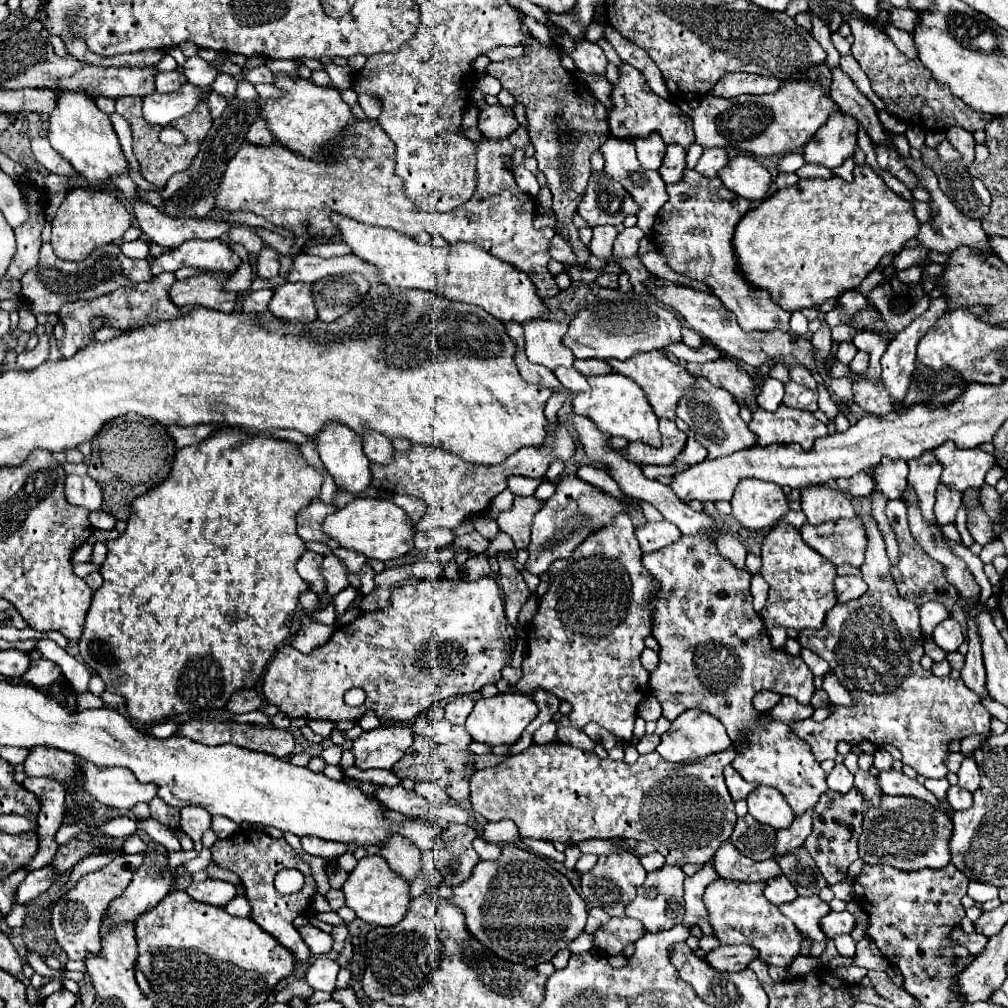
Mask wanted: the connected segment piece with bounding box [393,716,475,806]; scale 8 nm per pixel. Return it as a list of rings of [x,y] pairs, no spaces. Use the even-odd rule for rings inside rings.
[[[419,716],[413,722],[413,738],[415,742],[405,752],[405,756],[393,766],[393,772],[403,780],[411,778],[415,782],[429,780],[445,788],[451,800],[459,802],[461,806],[469,806],[469,778],[471,778],[471,766],[475,760],[475,754],[467,750],[471,738],[463,726],[453,726],[445,720],[433,722],[427,716]]]

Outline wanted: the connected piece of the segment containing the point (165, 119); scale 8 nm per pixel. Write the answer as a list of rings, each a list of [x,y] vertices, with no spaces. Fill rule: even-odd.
[[[185,84],[183,90],[173,94],[153,92],[143,96],[143,116],[151,124],[169,126],[173,120],[189,114],[201,102],[201,88],[193,84]]]

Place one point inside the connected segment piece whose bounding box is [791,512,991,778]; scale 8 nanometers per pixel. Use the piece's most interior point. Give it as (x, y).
(873, 644)

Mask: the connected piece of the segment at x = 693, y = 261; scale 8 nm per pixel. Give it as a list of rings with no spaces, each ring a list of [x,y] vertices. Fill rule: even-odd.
[[[685,170],[685,176],[667,186],[669,200],[659,210],[655,220],[653,242],[667,258],[667,264],[693,280],[711,288],[711,292],[737,316],[743,330],[789,330],[789,312],[771,300],[769,292],[751,286],[741,274],[739,260],[733,248],[733,234],[751,202],[733,194],[721,184],[719,178],[701,176],[695,170]]]

